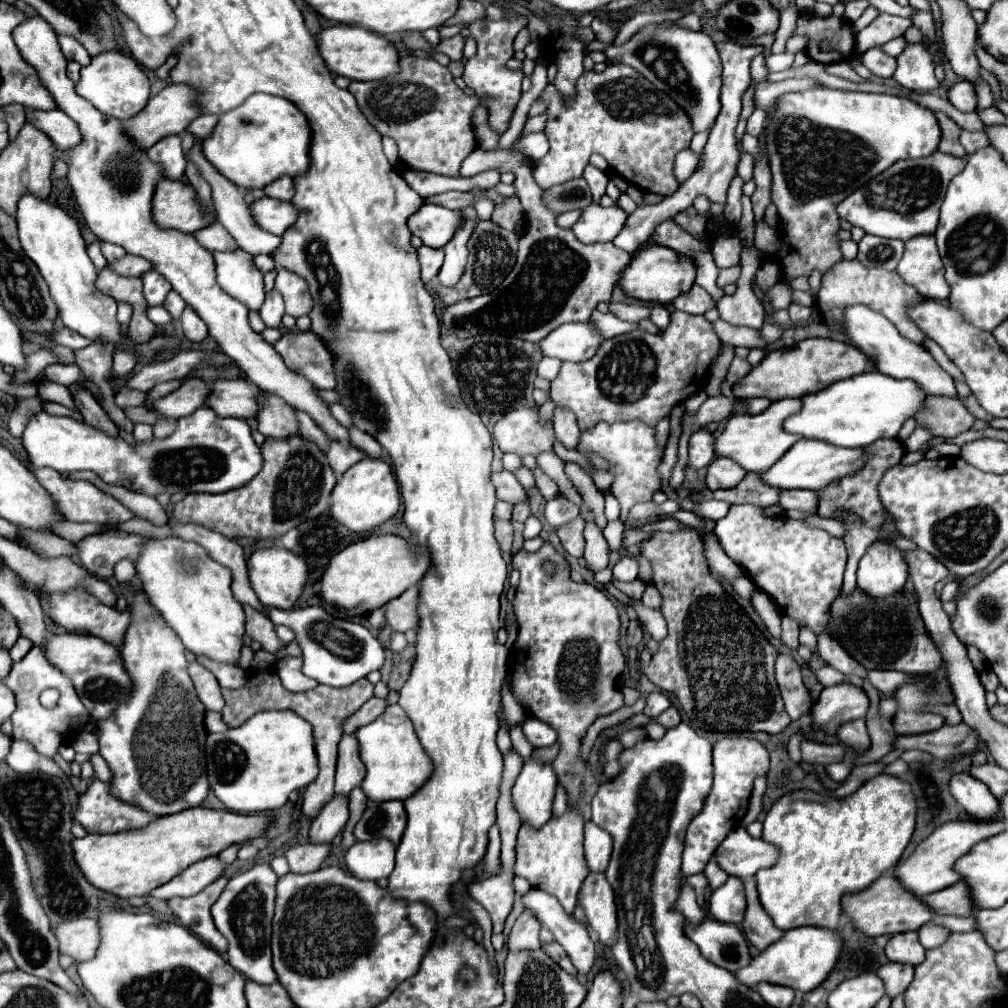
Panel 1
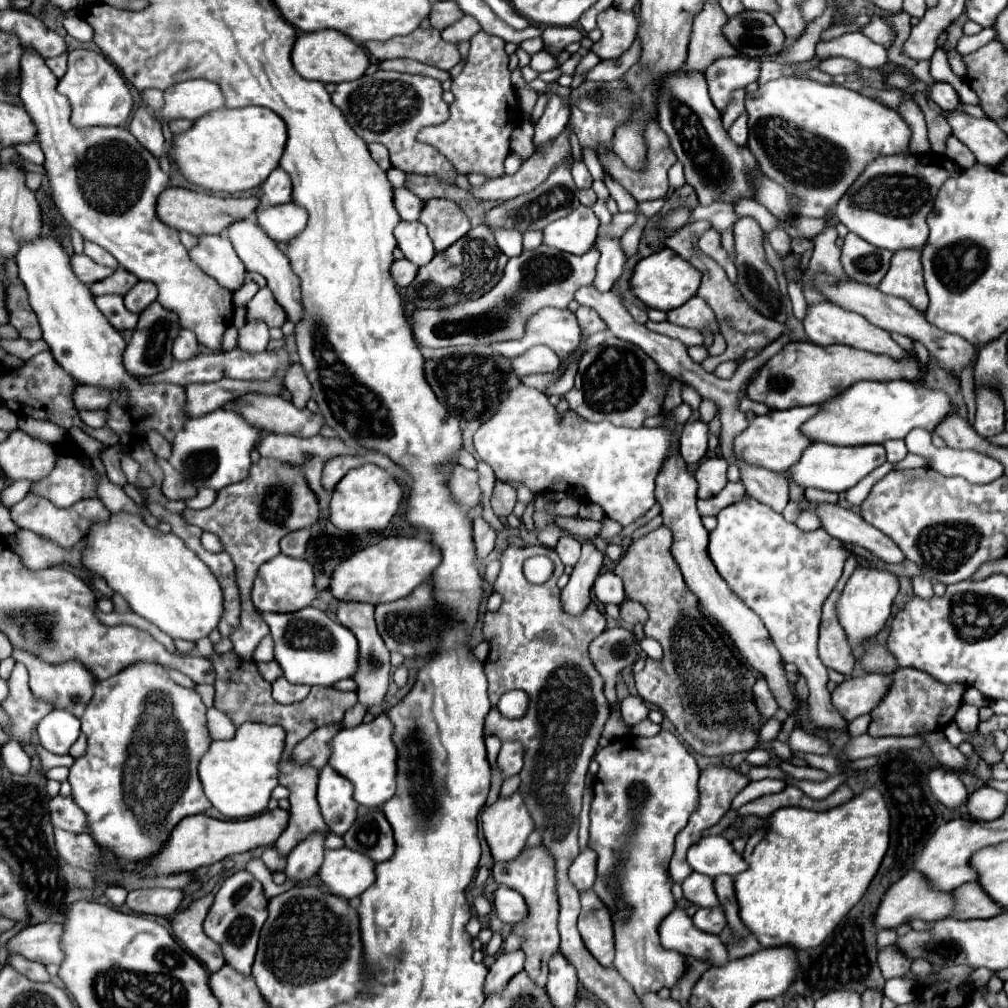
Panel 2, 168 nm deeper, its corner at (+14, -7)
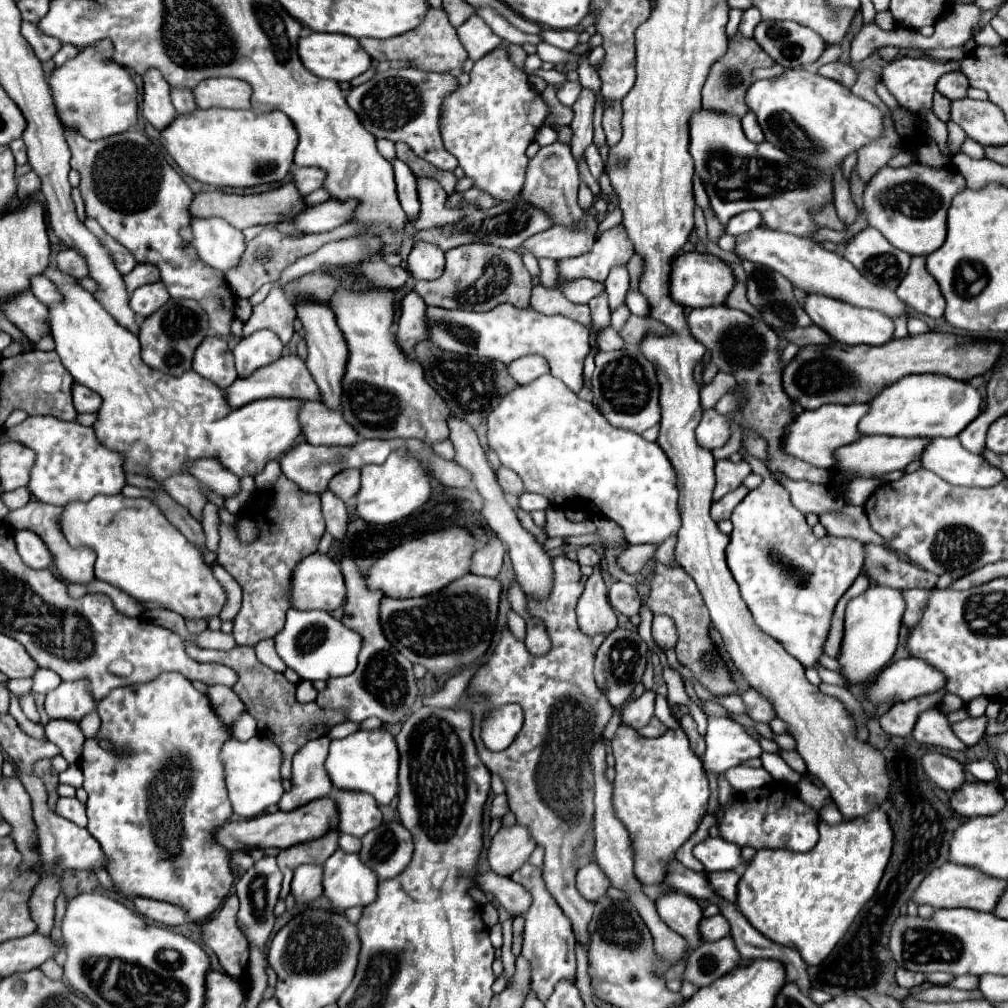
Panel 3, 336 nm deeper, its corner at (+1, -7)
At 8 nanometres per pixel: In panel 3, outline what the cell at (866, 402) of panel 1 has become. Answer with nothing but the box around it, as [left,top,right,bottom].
[859,375,981,437]

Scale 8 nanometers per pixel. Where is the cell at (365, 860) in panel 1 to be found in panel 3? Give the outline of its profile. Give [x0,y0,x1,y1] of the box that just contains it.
[323,849,377,913]

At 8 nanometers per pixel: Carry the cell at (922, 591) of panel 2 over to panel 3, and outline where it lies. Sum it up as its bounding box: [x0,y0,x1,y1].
[821,505,912,563]

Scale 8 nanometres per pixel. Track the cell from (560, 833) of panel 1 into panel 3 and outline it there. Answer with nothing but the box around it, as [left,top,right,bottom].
[511,863,575,1001]

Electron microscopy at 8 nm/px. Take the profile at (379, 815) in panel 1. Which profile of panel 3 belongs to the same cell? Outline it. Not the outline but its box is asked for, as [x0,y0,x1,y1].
[359,821,413,881]

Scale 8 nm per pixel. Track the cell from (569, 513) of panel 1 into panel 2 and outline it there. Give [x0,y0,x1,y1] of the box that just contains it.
[538,525,562,547]

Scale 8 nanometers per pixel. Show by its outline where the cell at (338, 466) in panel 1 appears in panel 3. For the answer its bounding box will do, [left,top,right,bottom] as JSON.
[329,469,359,501]

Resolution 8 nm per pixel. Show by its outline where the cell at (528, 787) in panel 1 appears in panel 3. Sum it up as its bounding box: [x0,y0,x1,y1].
[487,823,537,875]

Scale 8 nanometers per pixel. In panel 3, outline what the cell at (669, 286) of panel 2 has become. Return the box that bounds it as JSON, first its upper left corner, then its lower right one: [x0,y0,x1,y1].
[669,253,735,307]

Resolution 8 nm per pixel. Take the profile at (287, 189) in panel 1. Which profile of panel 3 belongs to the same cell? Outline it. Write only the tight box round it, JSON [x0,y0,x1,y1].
[293,167,325,195]

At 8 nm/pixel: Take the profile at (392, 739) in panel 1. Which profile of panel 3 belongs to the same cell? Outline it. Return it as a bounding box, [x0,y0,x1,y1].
[325,729,399,805]

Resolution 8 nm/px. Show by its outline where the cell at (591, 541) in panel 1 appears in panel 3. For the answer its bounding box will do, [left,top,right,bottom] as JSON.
[577,565,617,633]

